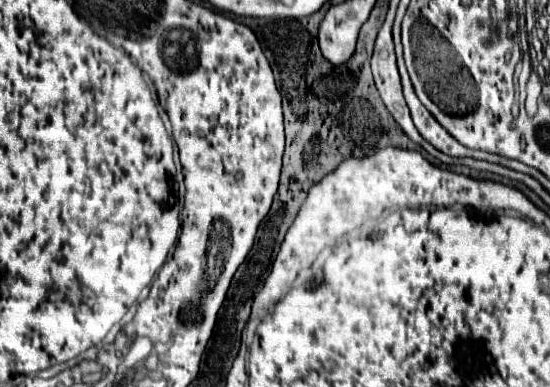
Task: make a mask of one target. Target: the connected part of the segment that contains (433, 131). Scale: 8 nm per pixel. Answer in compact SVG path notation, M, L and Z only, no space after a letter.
M397 43L397 65L399 65L401 81L403 81L403 95L405 95L405 101L407 101L409 109L411 109L413 123L415 123L415 127L419 129L419 133L421 133L433 147L437 147L439 151L443 151L443 153L447 153L447 155L485 159L485 161L491 161L491 163L505 165L505 167L509 167L509 169L521 171L521 167L523 167L521 161L507 159L507 157L501 157L501 155L491 155L491 153L479 151L479 149L469 149L469 147L461 145L457 139L453 139L453 137L437 123L437 119L423 107L423 103L421 103L421 101L417 99L417 95L415 95L415 89L413 89L413 85L411 85L411 79L409 79L407 69L405 69L405 63L403 63L403 51L401 51L401 45L399 45L399 43Z

